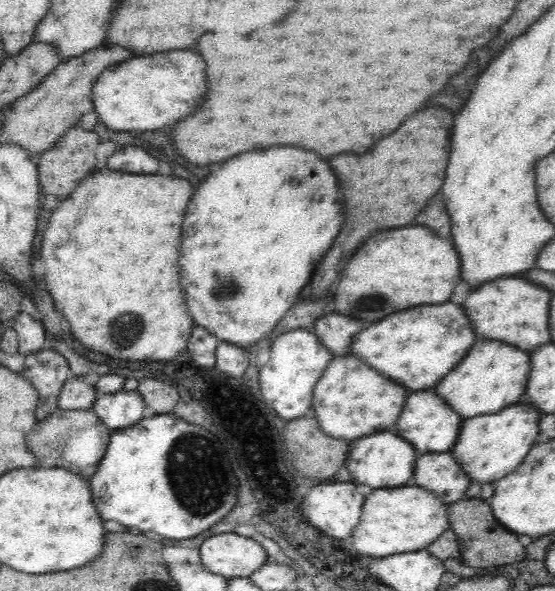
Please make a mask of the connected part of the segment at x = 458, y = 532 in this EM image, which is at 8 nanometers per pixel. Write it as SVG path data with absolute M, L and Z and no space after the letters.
M463 498L447 506L446 516L459 544L459 559L465 566L484 569L509 565L525 559L525 541L510 532L493 516L490 505L483 498Z

